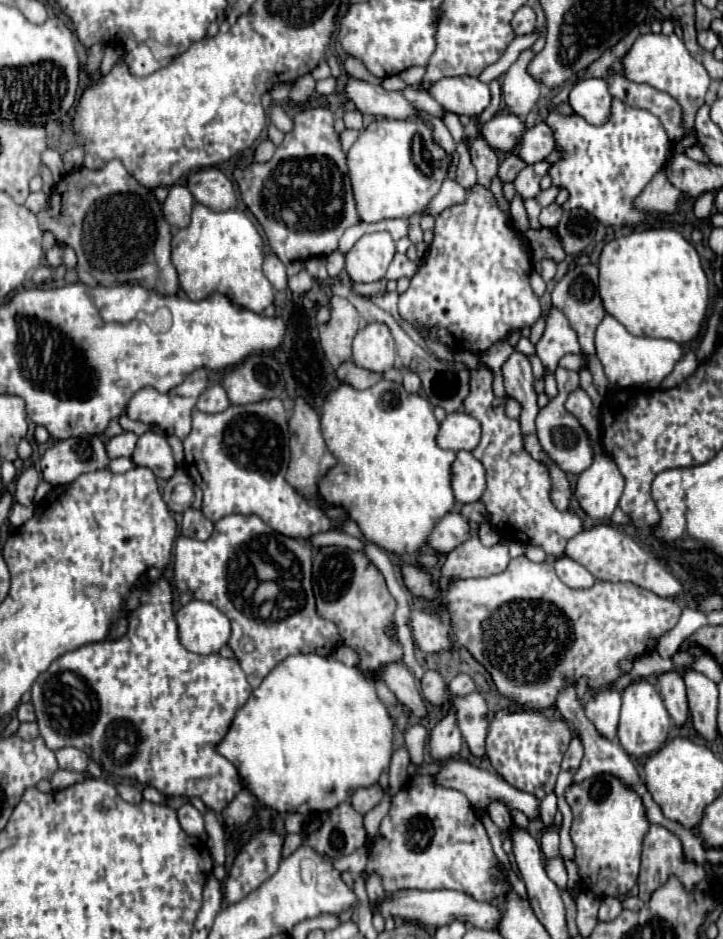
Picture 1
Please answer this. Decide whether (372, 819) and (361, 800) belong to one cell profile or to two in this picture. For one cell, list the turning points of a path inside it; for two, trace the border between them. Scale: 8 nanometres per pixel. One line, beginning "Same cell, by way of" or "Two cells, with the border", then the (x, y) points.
Two cells, with the border (363, 816), (380, 804), (385, 795), (383, 791)

